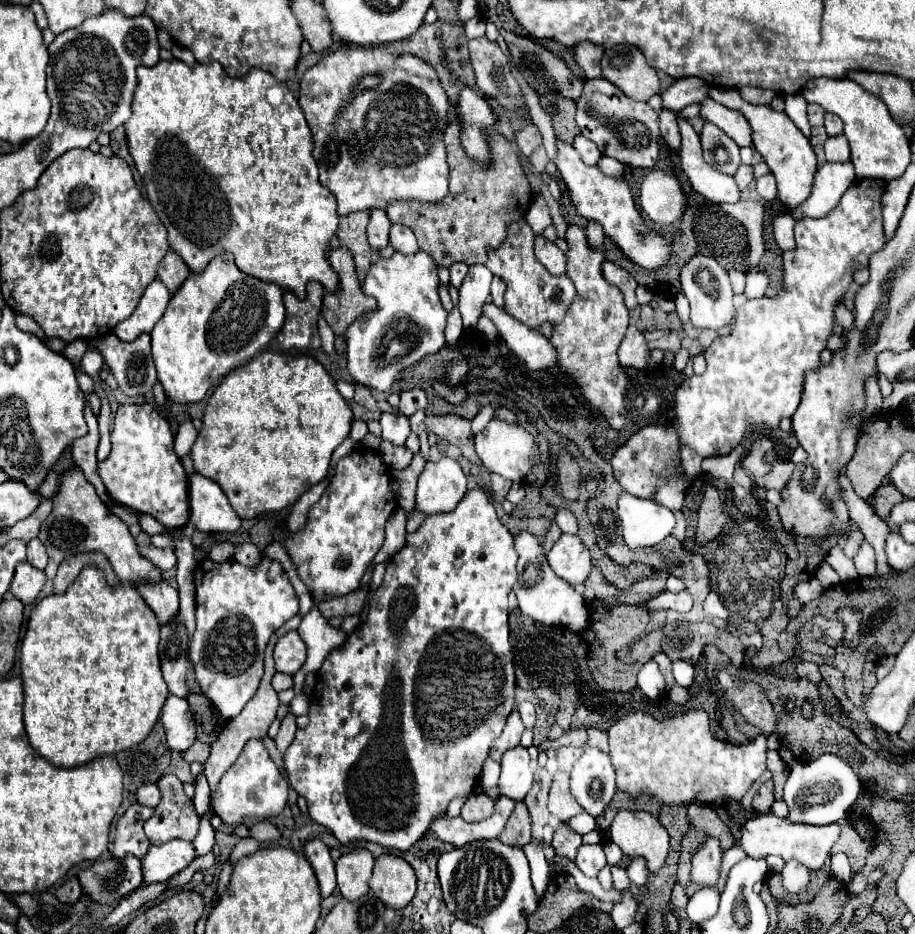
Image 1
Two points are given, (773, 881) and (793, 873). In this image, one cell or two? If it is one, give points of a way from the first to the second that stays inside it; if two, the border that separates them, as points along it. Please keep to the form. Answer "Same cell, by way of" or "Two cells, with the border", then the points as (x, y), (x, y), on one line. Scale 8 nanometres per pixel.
Two cells, with the border (781, 874), (784, 889), (786, 890), (788, 896)

